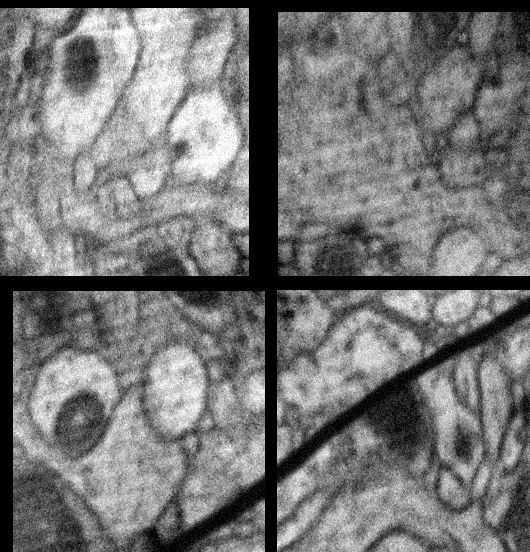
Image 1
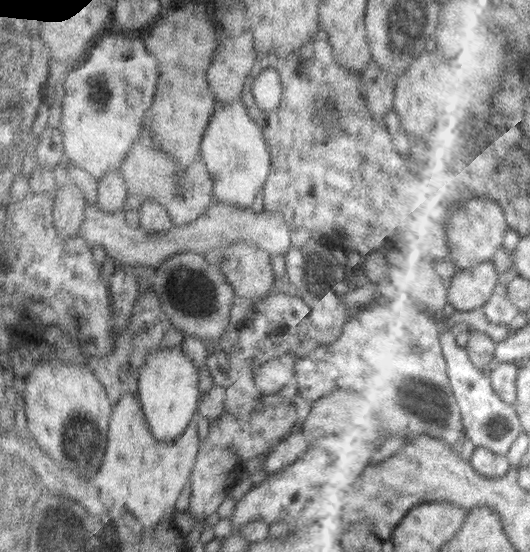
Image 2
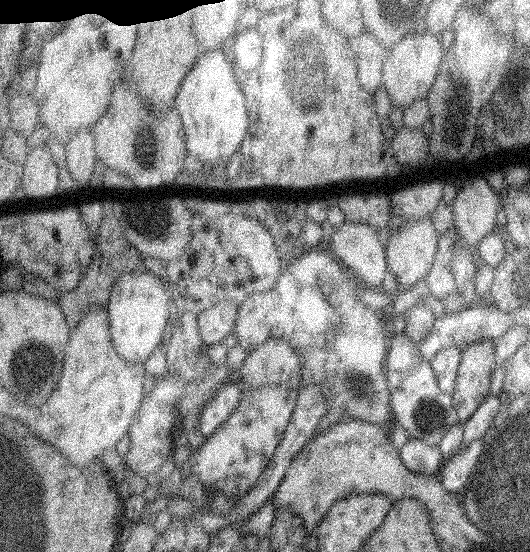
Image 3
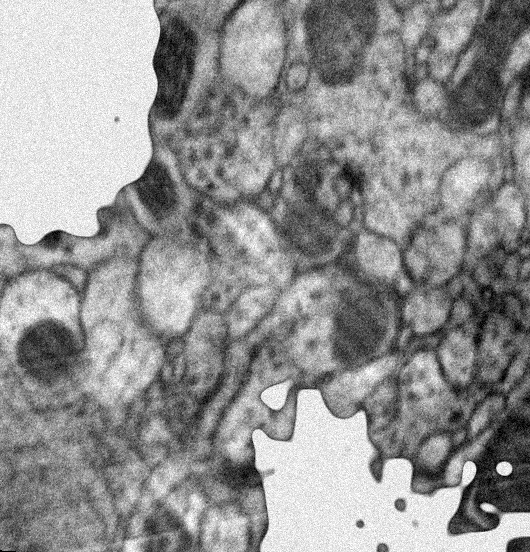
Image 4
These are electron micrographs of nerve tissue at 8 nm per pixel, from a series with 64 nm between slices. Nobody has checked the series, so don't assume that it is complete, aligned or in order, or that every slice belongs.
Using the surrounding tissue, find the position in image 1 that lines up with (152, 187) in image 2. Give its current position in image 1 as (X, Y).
(121, 159)

